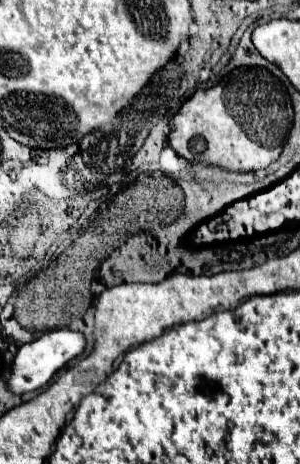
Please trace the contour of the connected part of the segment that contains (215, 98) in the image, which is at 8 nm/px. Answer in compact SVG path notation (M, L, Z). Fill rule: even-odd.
M217 83L209 89L197 91L191 99L183 103L179 113L169 121L169 145L177 155L187 161L205 161L209 165L217 165L229 171L259 171L271 165L283 147L265 147L265 143L257 143L257 139L249 139L249 131L229 115L229 107L225 107L225 83Z

